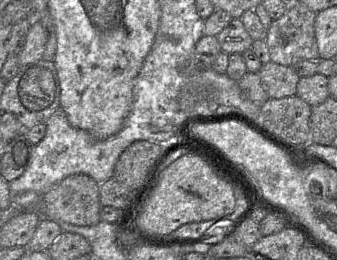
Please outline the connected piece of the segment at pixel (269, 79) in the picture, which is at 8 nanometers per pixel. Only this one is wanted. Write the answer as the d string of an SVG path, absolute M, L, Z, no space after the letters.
M270 61L262 65L258 74L270 98L280 99L296 95L297 84L301 77L292 66Z

